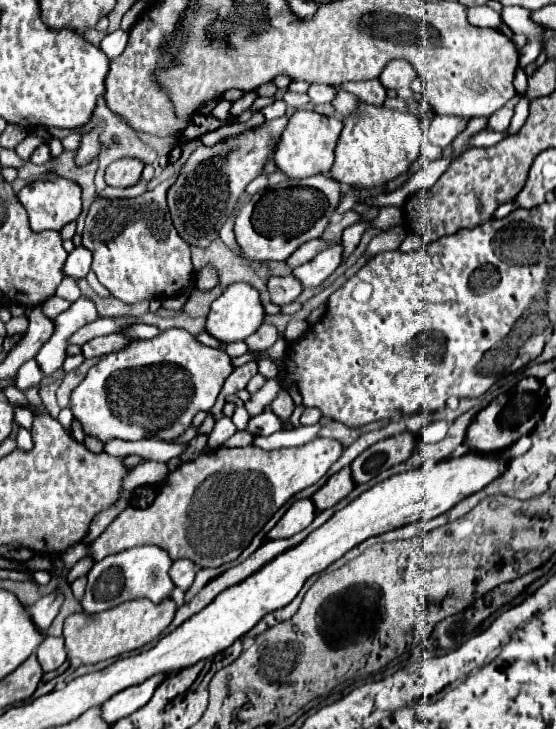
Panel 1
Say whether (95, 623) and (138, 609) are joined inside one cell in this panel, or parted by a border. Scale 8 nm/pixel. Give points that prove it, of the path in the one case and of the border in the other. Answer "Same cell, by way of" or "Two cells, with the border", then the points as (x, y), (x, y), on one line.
Same cell, by way of (109, 621)

